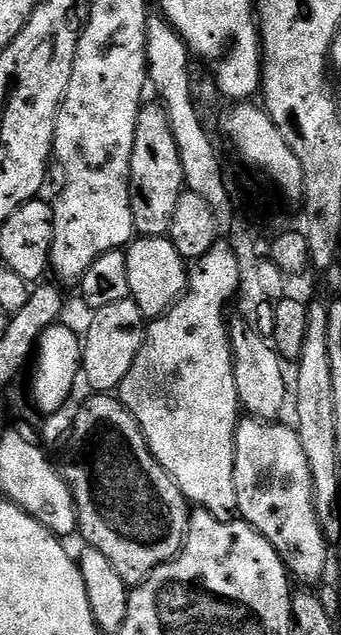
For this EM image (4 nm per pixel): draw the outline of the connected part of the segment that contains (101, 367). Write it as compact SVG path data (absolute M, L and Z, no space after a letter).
M121 300L112 306L104 306L95 311L92 326L84 336L81 360L81 375L86 376L86 384L94 394L110 394L124 382L124 374L132 370L136 354L146 337L147 317L134 300Z

